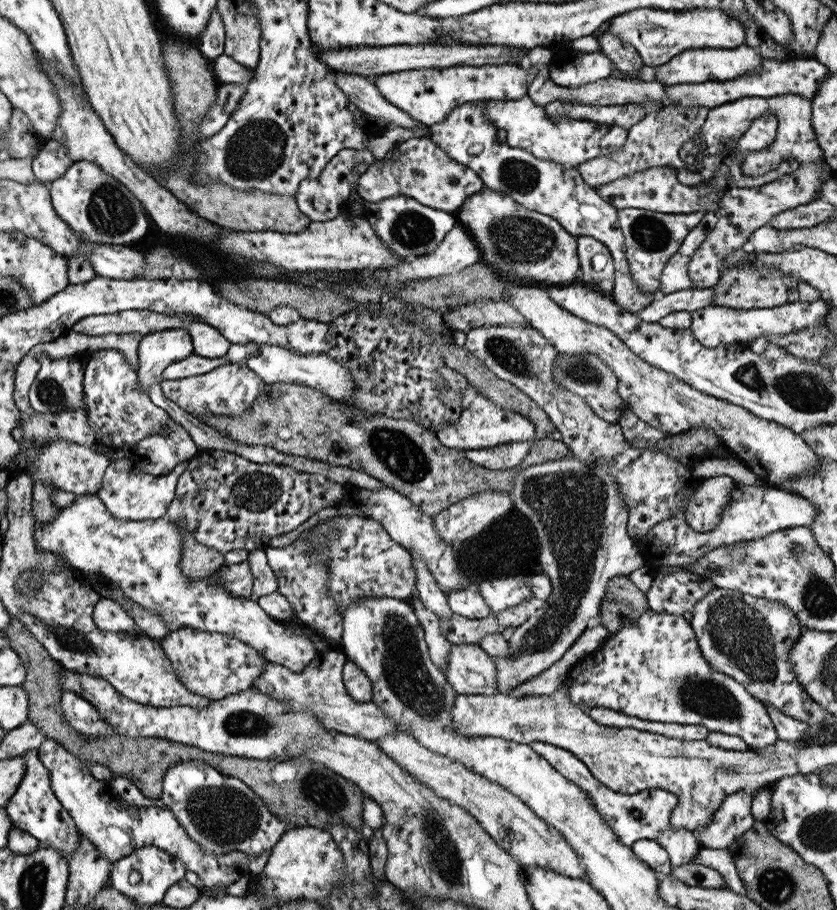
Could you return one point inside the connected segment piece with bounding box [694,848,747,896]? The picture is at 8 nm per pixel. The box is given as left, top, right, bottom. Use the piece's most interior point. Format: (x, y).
(719, 859)

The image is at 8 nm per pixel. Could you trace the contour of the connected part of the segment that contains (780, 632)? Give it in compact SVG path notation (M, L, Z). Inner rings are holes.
M714 587L694 605L688 621L699 642L700 652L716 672L735 678L754 698L768 702L782 714L800 722L808 722L803 687L796 680L789 663L791 648L795 647L795 642L799 641L797 638L804 629L792 610L775 600L754 597L740 590Z

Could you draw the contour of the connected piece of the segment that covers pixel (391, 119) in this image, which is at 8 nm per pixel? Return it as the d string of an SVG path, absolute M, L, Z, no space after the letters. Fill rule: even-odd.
M335 71L337 85L346 94L346 98L356 105L368 116L380 118L383 123L392 124L393 127L419 128L424 137L431 134L428 125L423 125L420 121L415 121L407 112L400 110L397 106L389 104L374 82L370 82L368 77L362 75L352 75Z

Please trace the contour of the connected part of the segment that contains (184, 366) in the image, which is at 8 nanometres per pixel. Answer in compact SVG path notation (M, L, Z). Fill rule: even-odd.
M192 354L189 358L184 358L180 362L171 363L164 372L161 380L180 380L180 378L206 375L217 367L225 366L229 361L225 357L204 358L198 354Z

